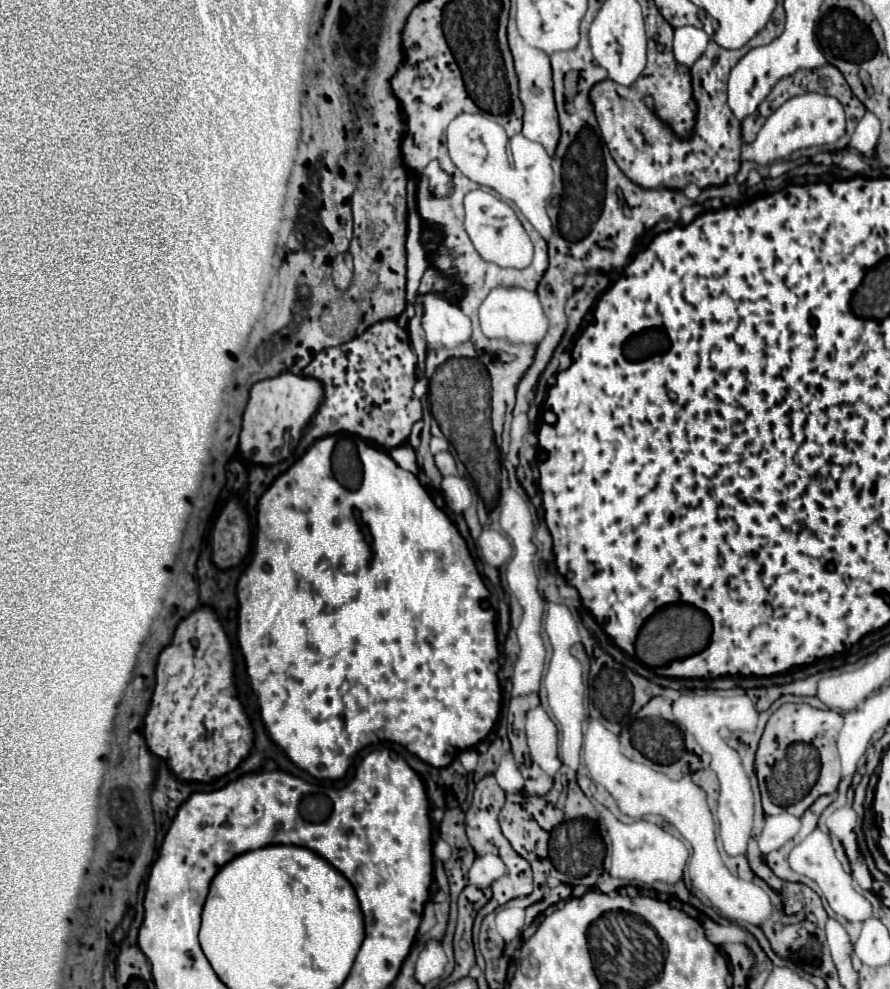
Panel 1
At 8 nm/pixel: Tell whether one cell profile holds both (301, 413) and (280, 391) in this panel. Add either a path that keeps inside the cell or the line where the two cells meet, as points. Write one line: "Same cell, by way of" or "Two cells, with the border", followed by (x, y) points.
Same cell, by way of (290, 404)

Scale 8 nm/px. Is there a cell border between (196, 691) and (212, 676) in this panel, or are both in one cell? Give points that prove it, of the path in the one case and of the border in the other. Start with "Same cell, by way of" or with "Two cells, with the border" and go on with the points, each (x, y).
Same cell, by way of (205, 694)

